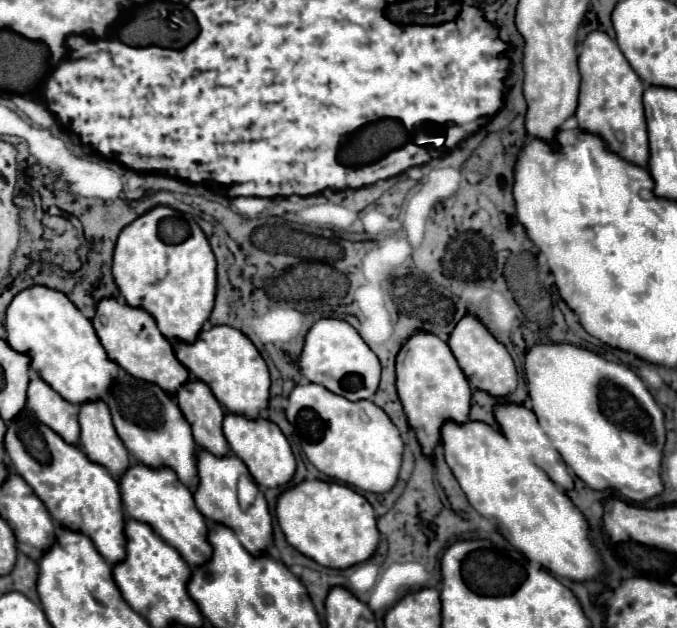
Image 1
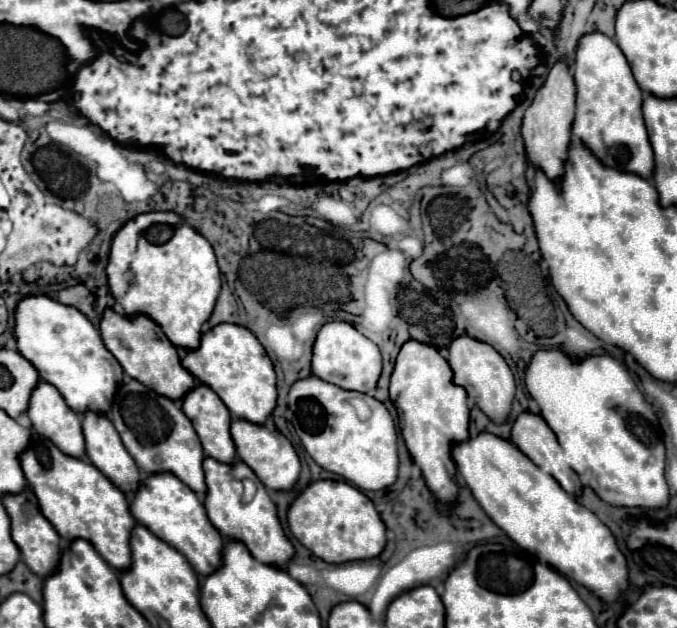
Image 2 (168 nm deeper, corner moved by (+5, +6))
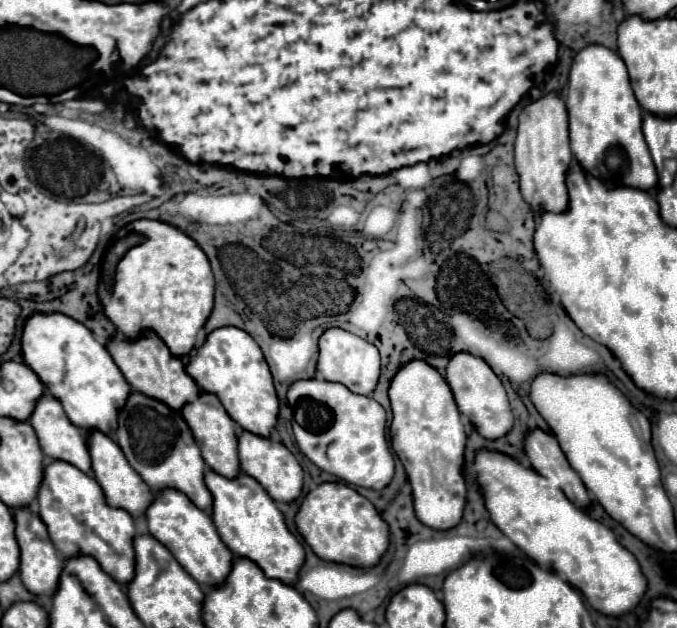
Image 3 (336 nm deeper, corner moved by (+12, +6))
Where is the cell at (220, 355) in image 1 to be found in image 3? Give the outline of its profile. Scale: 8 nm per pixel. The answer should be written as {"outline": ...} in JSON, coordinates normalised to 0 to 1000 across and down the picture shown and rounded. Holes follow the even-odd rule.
{"outline":[[[325,521],[313,527],[275,591],[298,623],[325,635],[337,661],[360,686],[378,689],[384,696],[399,696],[411,674],[411,632],[396,578],[378,543],[363,527],[352,521]]]}

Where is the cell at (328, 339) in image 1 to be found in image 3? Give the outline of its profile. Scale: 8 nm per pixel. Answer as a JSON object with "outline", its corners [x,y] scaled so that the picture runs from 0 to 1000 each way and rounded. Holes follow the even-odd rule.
{"outline":[[[484,524],[473,537],[473,572],[470,572],[470,597],[482,607],[496,607],[511,613],[520,626],[529,629],[547,629],[558,610],[561,600],[561,565],[558,556],[532,540],[529,533],[520,533],[508,524]]]}

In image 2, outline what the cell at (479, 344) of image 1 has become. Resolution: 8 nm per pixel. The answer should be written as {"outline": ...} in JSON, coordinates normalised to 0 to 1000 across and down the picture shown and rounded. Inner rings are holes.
{"outline":[[[678,533],[663,549],[663,581],[672,594],[672,610],[687,616],[690,629],[702,635],[705,648],[716,661],[722,661],[731,674],[743,674],[755,654],[755,639],[761,629],[761,604],[749,575],[731,559],[731,553],[693,533]]]}

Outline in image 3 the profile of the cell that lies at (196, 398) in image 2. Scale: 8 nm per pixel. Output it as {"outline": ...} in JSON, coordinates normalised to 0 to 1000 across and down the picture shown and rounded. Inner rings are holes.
{"outline":[[[298,626],[290,639],[272,645],[269,661],[287,689],[287,699],[298,718],[304,740],[313,750],[319,750],[322,756],[328,756],[334,763],[346,763],[355,753],[355,734],[352,734],[352,721],[349,721],[352,686],[349,686],[349,674],[337,664],[334,651],[325,645],[322,632],[313,626]]]}

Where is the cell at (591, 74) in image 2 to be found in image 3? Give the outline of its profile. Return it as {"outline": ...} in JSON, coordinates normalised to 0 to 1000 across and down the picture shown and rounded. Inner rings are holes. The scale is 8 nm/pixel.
{"outline":[[[869,72],[848,91],[836,174],[842,186],[842,234],[866,275],[898,298],[960,304],[972,295],[969,266],[948,215],[948,170],[936,154],[925,104],[913,84],[892,72]]]}

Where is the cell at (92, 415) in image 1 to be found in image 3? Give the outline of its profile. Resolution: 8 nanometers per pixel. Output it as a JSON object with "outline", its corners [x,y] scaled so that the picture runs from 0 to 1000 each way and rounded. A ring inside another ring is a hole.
{"outline":[[[136,686],[133,689],[130,715],[133,715],[133,728],[136,728],[139,760],[148,769],[148,775],[154,779],[154,788],[157,788],[160,804],[162,807],[171,807],[171,811],[183,811],[195,823],[213,823],[216,811],[227,798],[227,788],[225,788],[222,775],[210,766],[210,760],[189,740],[180,715],[160,693],[154,693],[148,686]]]}

